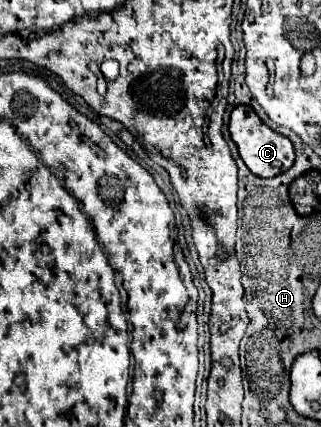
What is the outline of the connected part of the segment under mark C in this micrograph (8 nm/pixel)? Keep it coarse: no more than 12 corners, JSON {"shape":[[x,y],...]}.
{"shape":[[236,106],[230,134],[260,178],[294,164],[292,142],[250,106]]}

